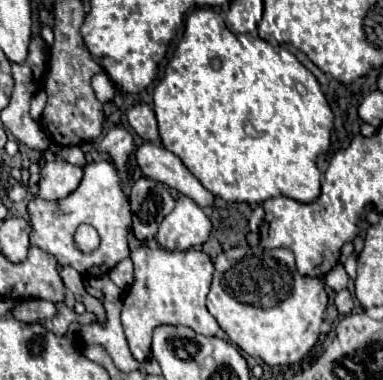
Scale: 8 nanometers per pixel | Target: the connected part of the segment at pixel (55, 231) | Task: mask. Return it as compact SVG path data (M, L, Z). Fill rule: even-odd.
M93 160L85 164L85 176L79 188L55 204L39 200L37 196L29 202L29 222L31 222L31 244L53 254L57 262L77 268L81 276L105 276L115 264L129 256L129 234L131 234L131 204L121 186L121 176L111 160ZM79 224L91 224L99 236L101 246L91 254L81 254L73 246L73 228Z

